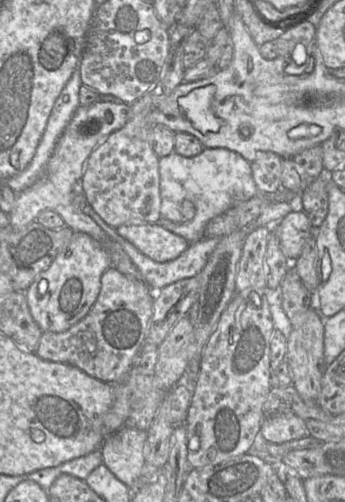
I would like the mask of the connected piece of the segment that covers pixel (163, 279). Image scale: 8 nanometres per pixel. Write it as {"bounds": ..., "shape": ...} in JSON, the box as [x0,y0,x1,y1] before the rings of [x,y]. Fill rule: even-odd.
{"bounds":[84,203,220,291],"shape":[[[88,203],[85,206],[84,213],[92,217],[96,223],[105,231],[105,233],[113,240],[117,241],[123,250],[131,258],[137,267],[141,279],[154,291],[158,291],[179,280],[191,278],[198,275],[206,265],[210,255],[218,245],[220,238],[203,238],[197,242],[190,243],[189,247],[177,258],[168,262],[156,262],[140,252],[132,243],[121,237],[115,228],[110,227]]]}

